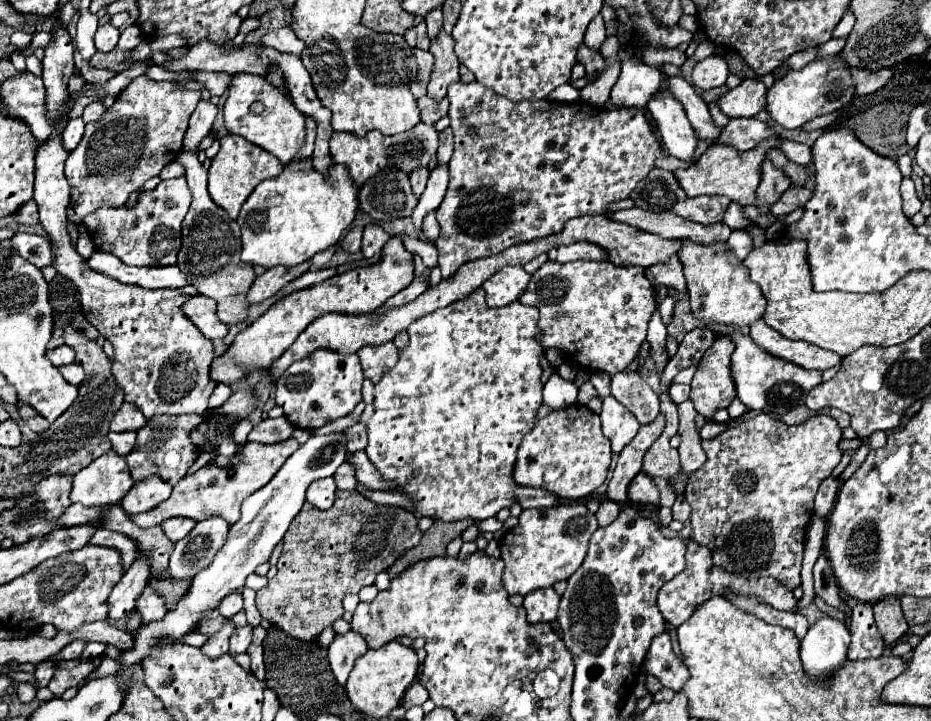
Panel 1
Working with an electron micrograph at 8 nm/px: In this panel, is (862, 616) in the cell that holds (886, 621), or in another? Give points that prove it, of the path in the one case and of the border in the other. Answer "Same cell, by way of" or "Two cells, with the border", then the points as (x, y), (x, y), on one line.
Two cells, with the border (872, 606), (874, 620), (877, 629), (879, 630), (879, 633), (881, 634), (881, 637), (883, 638), (883, 641), (885, 642), (885, 645), (887, 647)

